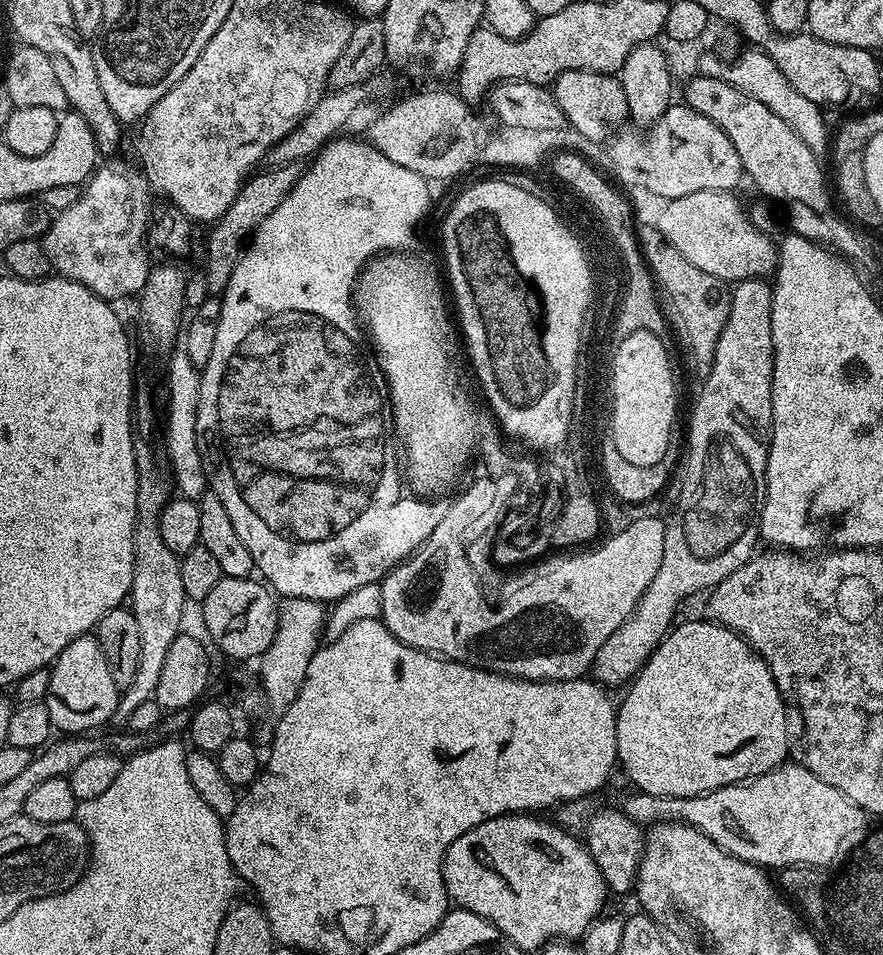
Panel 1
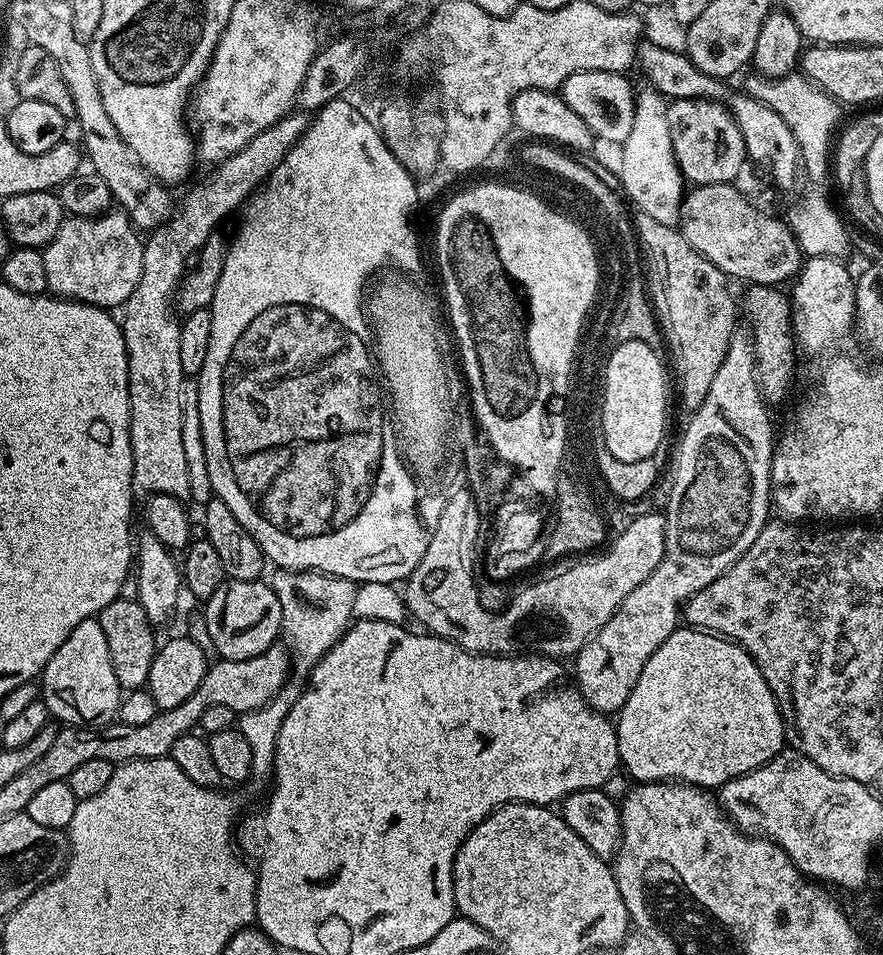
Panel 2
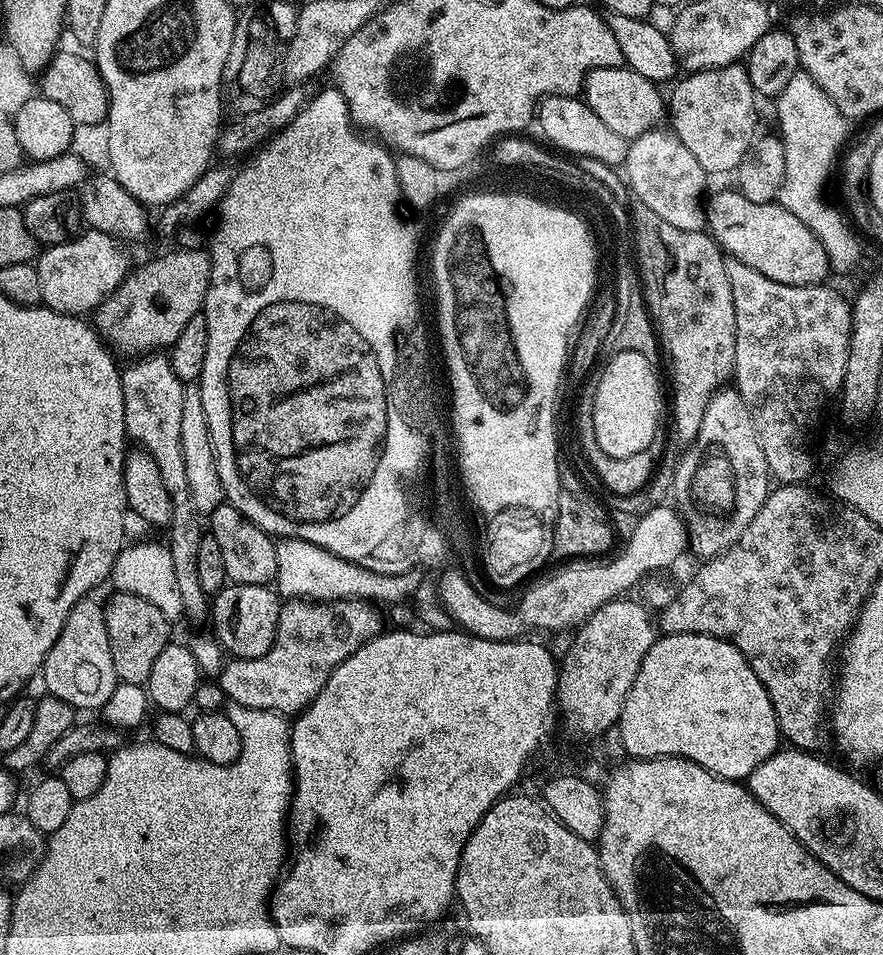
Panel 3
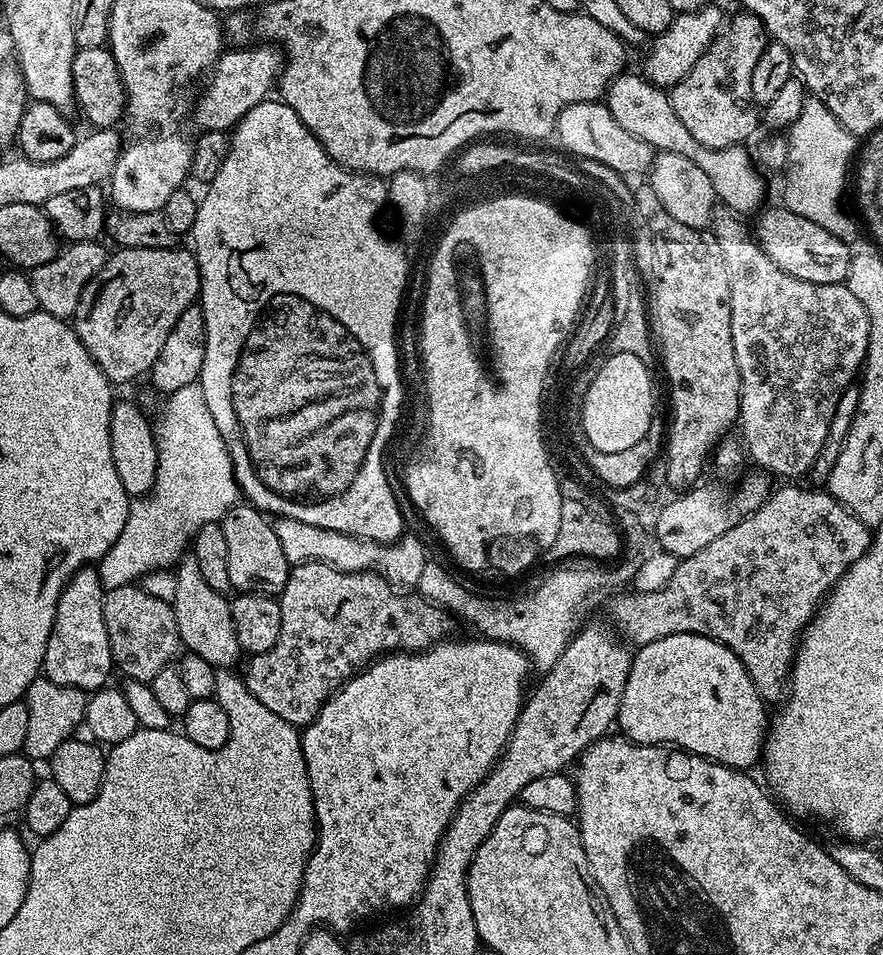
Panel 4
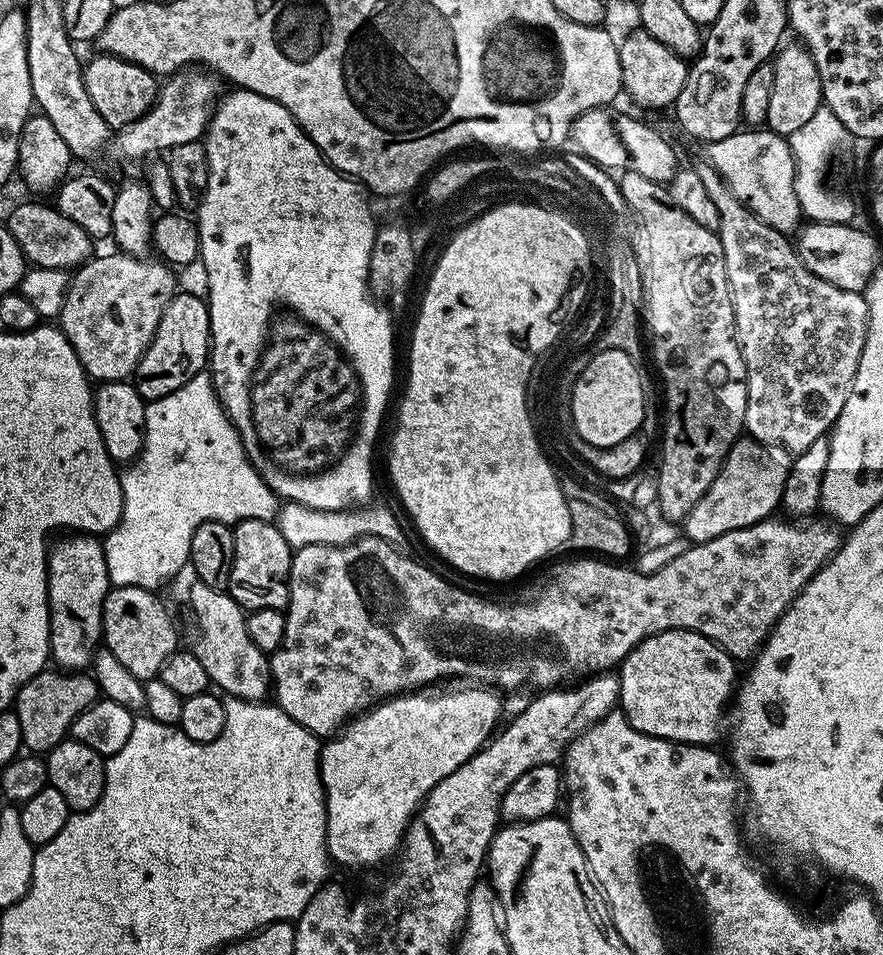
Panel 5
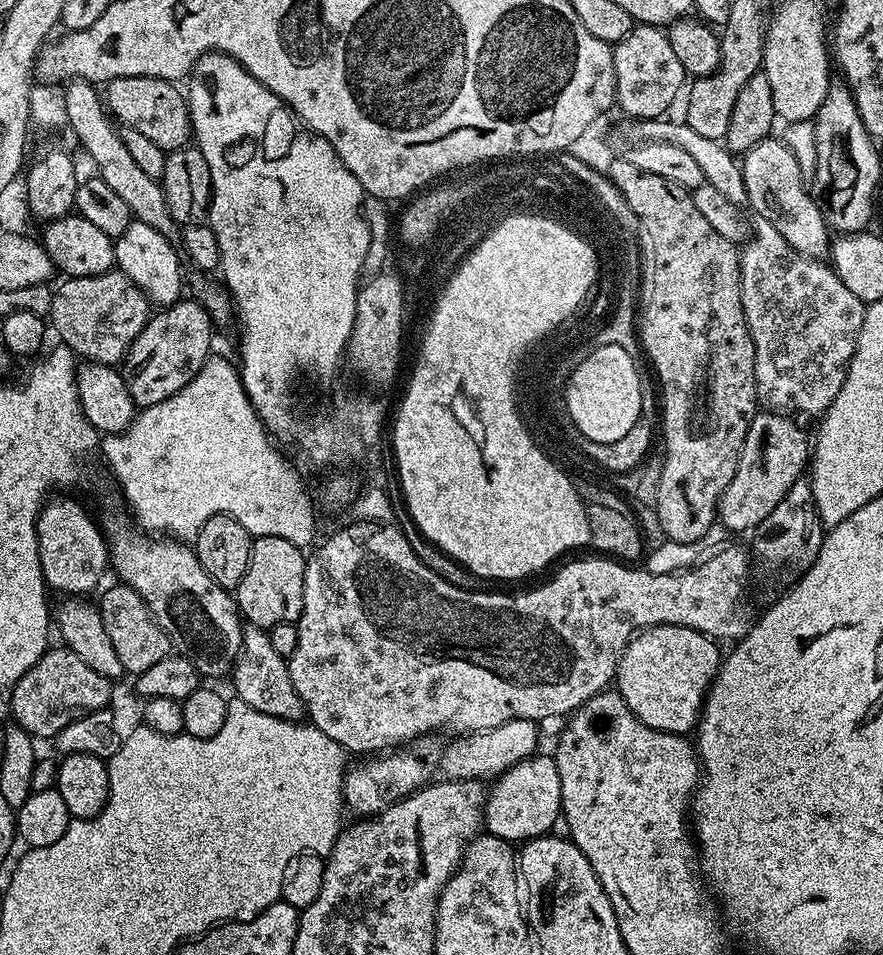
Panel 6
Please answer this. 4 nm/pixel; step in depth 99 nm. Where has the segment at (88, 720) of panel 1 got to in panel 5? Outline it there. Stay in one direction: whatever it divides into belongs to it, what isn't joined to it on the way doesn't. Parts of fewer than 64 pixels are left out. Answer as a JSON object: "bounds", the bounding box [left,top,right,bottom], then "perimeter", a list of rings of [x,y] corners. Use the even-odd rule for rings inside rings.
{"bounds":[48,534,110,670],"perimeter":[[[68,534],[65,540],[60,540],[51,545],[48,553],[48,647],[53,661],[57,660],[59,667],[64,670],[84,670],[91,665],[92,657],[98,651],[98,645],[102,640],[102,606],[110,587],[108,583],[108,571],[106,570],[106,554],[103,543],[97,537],[87,534]]]}

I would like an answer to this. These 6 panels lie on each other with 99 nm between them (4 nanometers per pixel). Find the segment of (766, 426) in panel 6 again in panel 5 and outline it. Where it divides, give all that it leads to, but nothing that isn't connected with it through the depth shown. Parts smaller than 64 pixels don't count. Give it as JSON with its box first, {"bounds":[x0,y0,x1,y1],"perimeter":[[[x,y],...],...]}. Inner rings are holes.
{"bounds":[682,438,793,544],"perimeter":[[[751,438],[737,440],[728,451],[728,456],[724,459],[720,473],[714,478],[710,490],[706,490],[706,494],[702,494],[702,498],[696,503],[694,510],[690,510],[690,514],[684,517],[682,521],[683,535],[692,544],[701,544],[710,542],[710,538],[718,538],[724,532],[742,530],[742,526],[750,526],[760,520],[769,519],[775,513],[772,511],[781,507],[780,499],[784,493],[786,478],[790,474],[792,458],[793,453],[773,444],[759,444],[758,441]]]}

